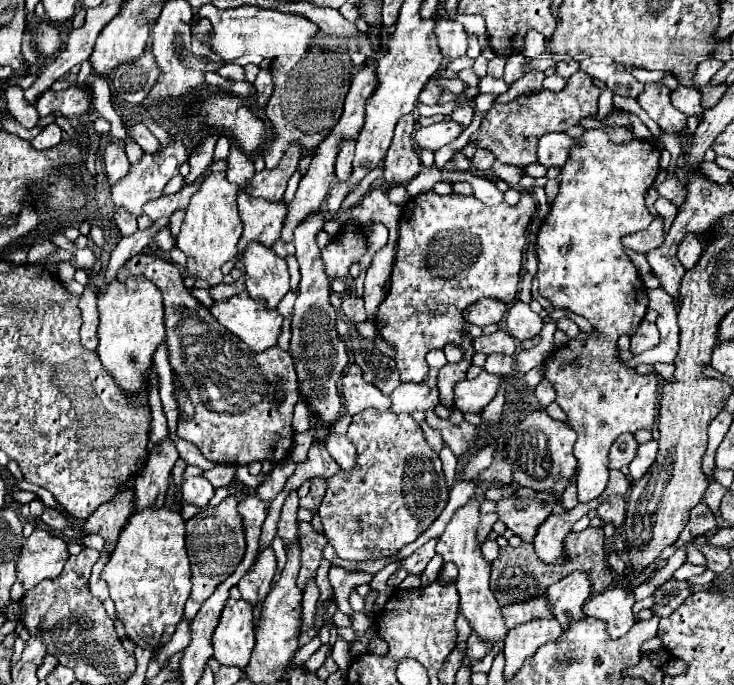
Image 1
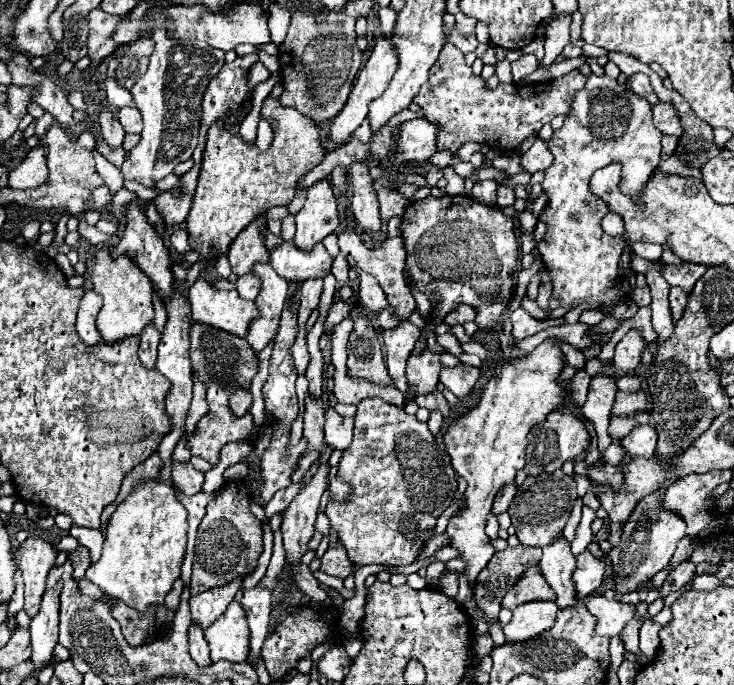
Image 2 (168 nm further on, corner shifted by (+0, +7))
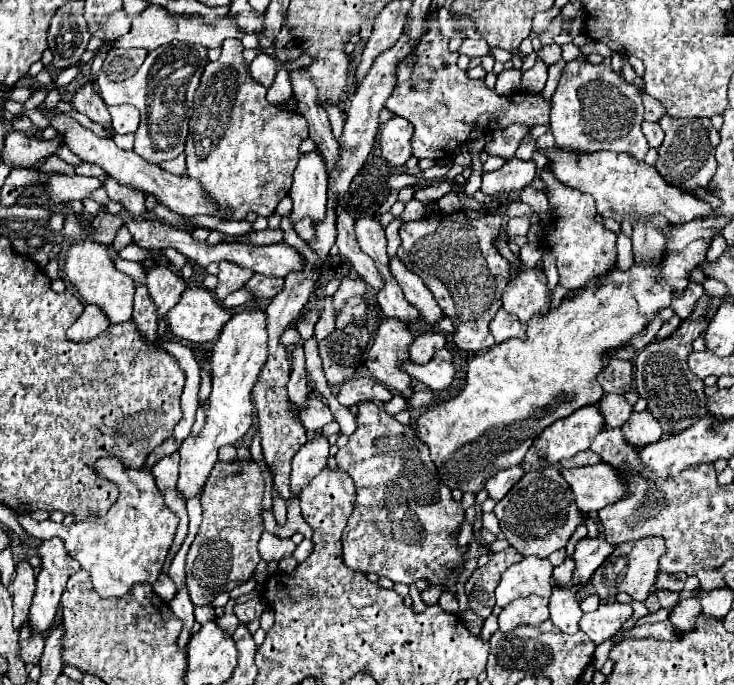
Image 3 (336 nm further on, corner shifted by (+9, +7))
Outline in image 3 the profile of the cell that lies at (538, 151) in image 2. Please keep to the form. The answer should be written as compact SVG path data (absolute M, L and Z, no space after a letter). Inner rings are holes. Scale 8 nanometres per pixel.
M511 158L499 170L483 174L481 190L489 196L493 196L497 192L523 190L535 178L535 170L537 170L537 166L533 160Z

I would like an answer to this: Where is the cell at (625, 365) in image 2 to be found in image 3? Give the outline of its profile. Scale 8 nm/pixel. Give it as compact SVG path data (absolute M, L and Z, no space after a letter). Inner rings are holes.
M609 358L607 366L599 372L597 380L603 388L603 392L615 392L615 394L625 394L631 390L631 374L633 366L627 360L617 360Z

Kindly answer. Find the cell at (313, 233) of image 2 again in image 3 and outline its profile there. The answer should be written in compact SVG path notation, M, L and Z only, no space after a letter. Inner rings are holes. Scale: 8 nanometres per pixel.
M317 150L307 152L293 172L293 186L289 192L293 198L291 224L303 218L311 218L315 224L323 222L327 212L327 180L327 170Z

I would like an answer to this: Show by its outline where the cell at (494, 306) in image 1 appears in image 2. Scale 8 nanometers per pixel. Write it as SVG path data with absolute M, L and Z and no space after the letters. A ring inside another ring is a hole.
M460 306L460 308L456 308L456 310L452 310L452 312L448 312L448 314L444 316L444 322L446 322L448 326L466 324L466 322L474 322L474 320L476 320L476 310L470 308L470 306Z

